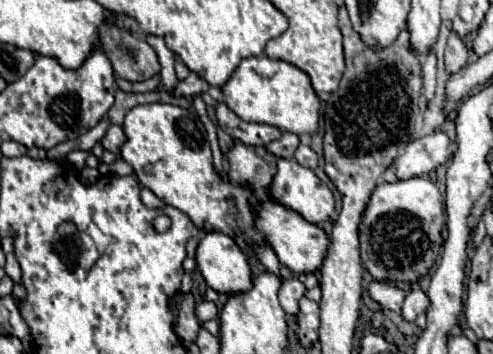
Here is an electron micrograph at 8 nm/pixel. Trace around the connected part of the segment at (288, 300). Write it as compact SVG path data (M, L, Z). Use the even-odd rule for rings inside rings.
M284 279L284 285L280 289L280 305L282 309L296 317L298 315L298 301L306 293L306 287L298 279Z

